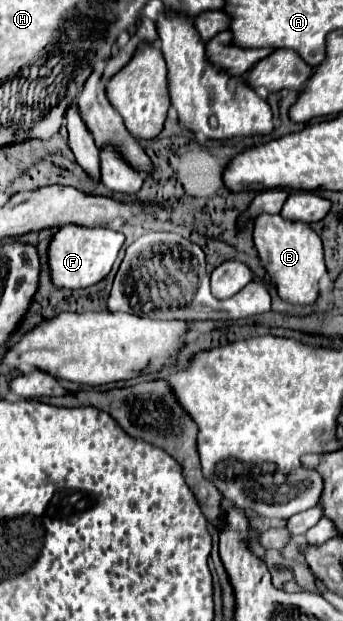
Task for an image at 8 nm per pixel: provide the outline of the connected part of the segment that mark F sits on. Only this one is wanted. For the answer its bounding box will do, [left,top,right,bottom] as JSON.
[47,225,123,289]

